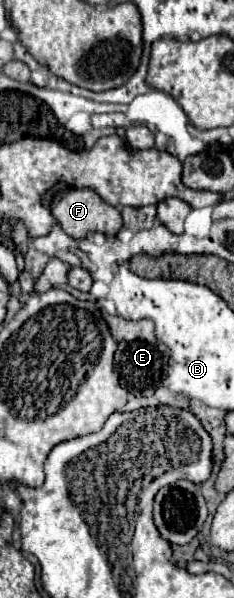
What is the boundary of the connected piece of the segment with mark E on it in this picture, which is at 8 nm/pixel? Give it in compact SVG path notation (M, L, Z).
M107 312L103 314L111 336L115 338L117 352L115 352L115 368L121 378L121 386L133 392L135 396L147 396L153 394L153 390L161 384L167 360L169 360L169 348L155 338L155 326L151 320L123 320L121 316L109 316Z

